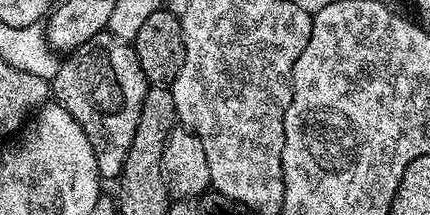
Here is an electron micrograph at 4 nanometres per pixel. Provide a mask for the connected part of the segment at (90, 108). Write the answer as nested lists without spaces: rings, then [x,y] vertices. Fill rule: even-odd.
[[[103,31],[88,39],[88,43],[77,46],[67,61],[63,60],[58,67],[58,73],[52,78],[52,97],[57,104],[65,109],[80,123],[82,130],[88,135],[88,143],[92,143],[92,151],[96,155],[96,167],[99,178],[117,179],[122,175],[124,159],[132,147],[132,139],[136,135],[136,127],[140,123],[140,107],[144,103],[144,95],[148,82],[140,67],[140,59],[136,55],[133,44],[114,37],[109,31]],[[88,55],[102,55],[106,65],[114,75],[114,83],[120,93],[120,101],[114,109],[106,109],[96,103],[92,95],[92,77]]]

